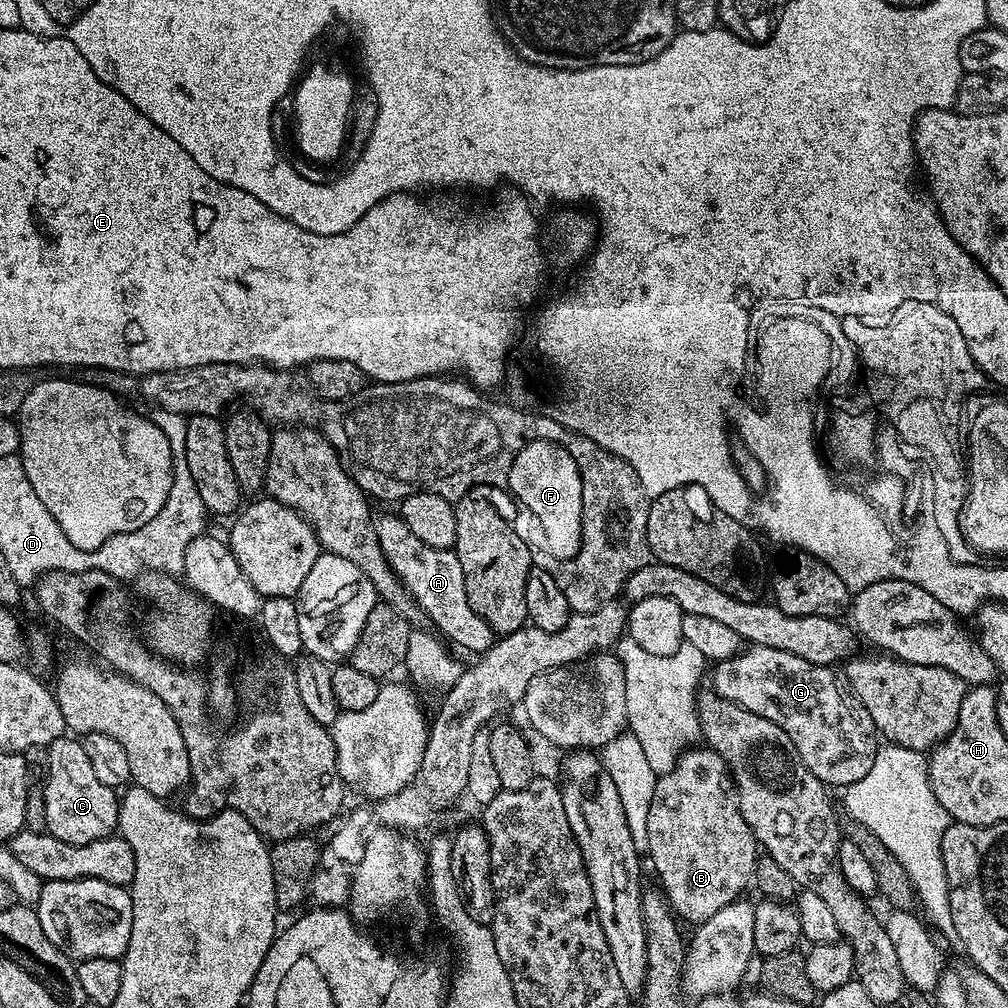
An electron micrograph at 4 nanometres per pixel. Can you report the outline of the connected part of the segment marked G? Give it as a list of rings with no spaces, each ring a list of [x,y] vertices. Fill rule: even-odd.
[[[748,646],[735,656],[715,661],[713,668],[711,691],[774,722],[794,742],[806,770],[824,785],[847,790],[874,766],[878,751],[874,718],[835,667],[806,662],[786,650]]]

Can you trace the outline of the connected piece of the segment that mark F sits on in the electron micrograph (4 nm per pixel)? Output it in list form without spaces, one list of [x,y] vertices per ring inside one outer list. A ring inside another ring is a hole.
[[[529,439],[511,464],[507,489],[536,518],[543,534],[543,547],[558,559],[572,559],[581,546],[586,499],[580,469],[571,454],[556,441]]]

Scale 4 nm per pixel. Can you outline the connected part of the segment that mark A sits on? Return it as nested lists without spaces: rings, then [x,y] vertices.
[[[399,515],[384,516],[375,521],[376,533],[380,539],[380,545],[384,551],[384,557],[388,560],[388,565],[394,570],[394,574],[400,579],[404,586],[405,592],[415,600],[416,605],[425,617],[428,616],[436,623],[436,628],[448,640],[453,640],[460,648],[465,648],[468,652],[476,652],[475,654],[485,653],[494,643],[494,633],[492,627],[482,618],[478,618],[478,614],[474,614],[474,610],[470,606],[470,602],[466,598],[466,590],[464,589],[464,579],[462,578],[462,566],[458,562],[455,551],[452,550],[434,550],[430,546],[426,546],[422,542],[418,542],[418,538],[414,538],[414,534],[410,531],[410,526],[406,526],[406,522],[401,520]]]

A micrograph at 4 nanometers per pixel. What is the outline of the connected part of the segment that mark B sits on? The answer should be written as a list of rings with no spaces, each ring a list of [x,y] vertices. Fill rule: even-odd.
[[[689,747],[681,752],[670,771],[657,779],[654,798],[650,798],[646,856],[652,859],[656,876],[664,883],[662,891],[673,913],[681,921],[689,920],[692,926],[706,922],[728,903],[741,899],[740,891],[754,880],[753,872],[724,872],[726,864],[730,866],[740,850],[758,850],[758,841],[754,833],[746,832],[746,826],[740,822],[742,818],[728,812],[728,806],[722,806],[722,810],[714,806],[722,800],[718,786],[722,768],[729,768],[728,764],[714,749]],[[706,826],[712,834],[702,832]]]

